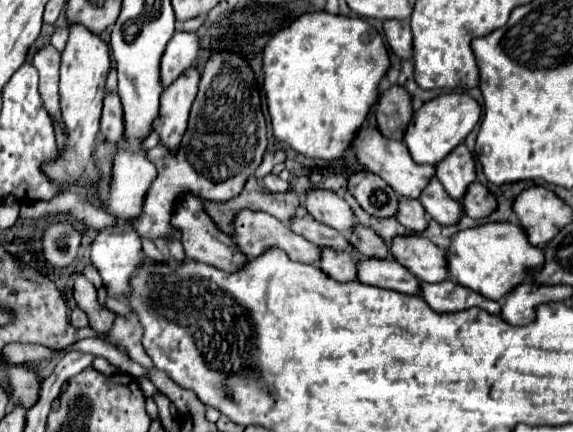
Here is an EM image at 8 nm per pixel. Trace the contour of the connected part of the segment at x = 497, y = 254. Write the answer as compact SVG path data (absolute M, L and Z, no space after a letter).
M484 223L472 229L458 231L450 239L446 251L446 263L450 277L462 287L482 293L494 301L502 299L512 287L520 285L526 279L526 273L536 265L542 265L544 253L538 247L532 247L526 239L526 233L518 229L516 223Z

